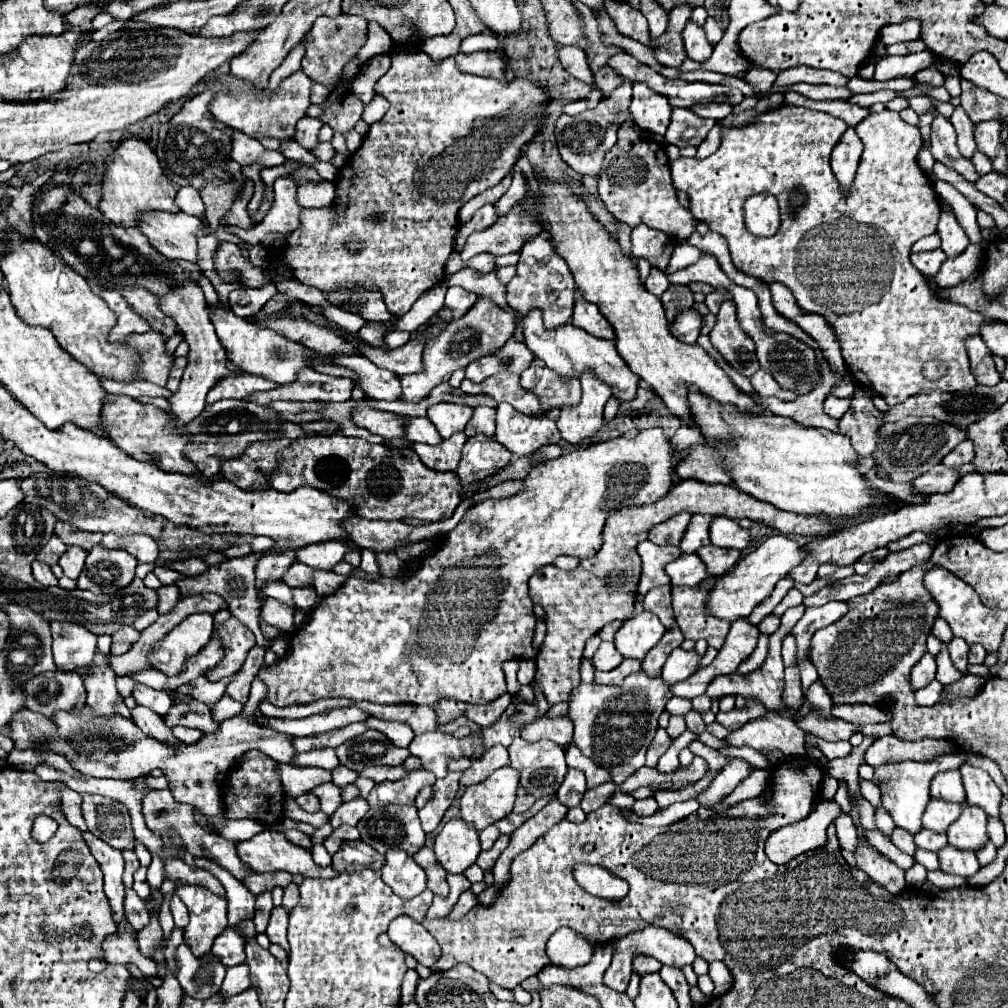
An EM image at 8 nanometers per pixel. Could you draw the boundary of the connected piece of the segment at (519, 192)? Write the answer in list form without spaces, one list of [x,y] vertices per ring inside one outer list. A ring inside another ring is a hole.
[[[516,170],[514,172],[514,180],[512,180],[512,186],[508,188],[508,192],[496,202],[496,210],[498,210],[498,216],[502,216],[502,214],[506,214],[516,202],[520,202],[522,198],[524,198],[524,194],[526,194],[526,190],[528,190],[528,180],[526,180],[526,176],[524,176],[524,172],[520,172],[520,170]]]

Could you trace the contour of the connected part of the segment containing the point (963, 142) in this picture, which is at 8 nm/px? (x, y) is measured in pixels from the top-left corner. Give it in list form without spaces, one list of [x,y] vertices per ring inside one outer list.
[[[958,106],[950,118],[952,126],[956,128],[956,134],[958,134],[958,146],[960,146],[960,152],[968,158],[968,144],[976,144],[974,138],[970,138],[970,134],[974,136],[974,124],[970,122],[970,118],[966,116],[966,112]]]

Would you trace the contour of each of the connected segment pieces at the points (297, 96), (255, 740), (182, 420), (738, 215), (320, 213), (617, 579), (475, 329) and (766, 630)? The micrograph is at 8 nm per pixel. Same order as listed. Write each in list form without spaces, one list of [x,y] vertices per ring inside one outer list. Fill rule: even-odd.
[[[302,70],[294,72],[286,82],[282,82],[282,90],[278,94],[266,94],[266,90],[256,92],[256,88],[244,80],[234,78],[231,74],[218,76],[216,80],[209,82],[207,90],[215,92],[214,102],[210,104],[210,112],[216,120],[228,124],[234,130],[240,130],[256,140],[260,138],[276,138],[280,144],[286,144],[288,140],[294,140],[296,124],[300,118],[306,116],[306,110],[310,108],[310,88],[312,78],[306,78]]]
[[[254,678],[252,692],[248,702],[244,704],[244,710],[220,724],[220,730],[216,734],[204,734],[200,742],[180,748],[170,748],[166,744],[160,744],[158,740],[142,734],[138,726],[124,716],[114,718],[94,718],[90,714],[90,708],[86,706],[80,712],[62,712],[54,716],[54,722],[58,722],[58,730],[62,730],[62,742],[54,742],[54,746],[46,746],[46,750],[54,750],[64,754],[76,770],[80,770],[84,776],[94,778],[120,778],[120,780],[132,780],[138,776],[150,774],[154,768],[162,768],[162,772],[170,778],[172,796],[178,798],[178,802],[192,804],[208,824],[212,824],[214,832],[218,832],[226,840],[246,840],[254,834],[262,832],[266,826],[262,826],[256,820],[230,820],[224,814],[220,786],[214,782],[214,774],[218,770],[230,770],[234,758],[246,754],[248,750],[260,750],[266,756],[270,756],[276,762],[288,764],[292,756],[296,754],[290,746],[290,736],[280,734],[268,726],[258,724],[256,710],[263,700],[266,700],[266,684],[260,678]]]
[[[186,282],[186,288],[166,294],[166,298],[160,298],[160,302],[162,302],[162,310],[166,310],[166,314],[174,314],[178,328],[184,332],[184,340],[190,344],[188,366],[186,366],[184,376],[180,380],[180,388],[176,394],[170,396],[172,414],[178,418],[178,424],[188,424],[204,410],[204,398],[212,386],[216,386],[222,378],[226,378],[230,374],[242,374],[242,372],[234,372],[228,368],[226,354],[224,354],[222,344],[214,332],[212,320],[208,316],[208,306],[206,306],[202,288],[198,284]]]
[[[780,106],[776,110],[758,114],[750,126],[724,128],[722,144],[712,156],[702,160],[682,156],[676,158],[670,164],[672,182],[676,190],[688,194],[690,212],[694,218],[706,222],[712,232],[718,232],[726,238],[732,262],[740,272],[764,280],[766,284],[782,282],[792,290],[798,306],[804,312],[822,314],[830,322],[840,340],[842,356],[848,370],[852,372],[852,378],[862,386],[876,390],[890,406],[900,404],[922,390],[968,390],[976,384],[976,380],[970,372],[966,340],[980,334],[980,328],[988,322],[988,316],[970,310],[964,304],[942,300],[938,296],[938,288],[932,288],[910,262],[910,246],[922,236],[936,232],[938,216],[942,212],[930,178],[916,164],[916,154],[922,148],[920,130],[906,124],[894,110],[868,114],[860,124],[856,124],[854,130],[864,144],[864,152],[850,194],[844,194],[832,174],[830,152],[846,128],[848,124],[844,120],[826,112],[800,106]],[[758,192],[770,192],[780,202],[782,226],[770,238],[758,238],[750,234],[744,228],[742,210],[738,210],[738,206],[742,206],[750,194]],[[796,192],[806,196],[800,206],[792,204]],[[904,252],[906,274],[902,270]],[[928,360],[948,364],[946,374],[938,380],[926,380],[922,368]]]
[[[396,50],[390,52],[392,58],[392,66],[390,70],[376,82],[376,94],[384,96],[390,102],[390,110],[384,114],[384,118],[376,124],[370,126],[370,132],[366,134],[362,146],[350,156],[348,164],[340,170],[338,174],[338,184],[336,184],[336,202],[332,208],[324,208],[324,210],[304,210],[302,212],[302,226],[298,230],[294,230],[288,236],[288,244],[282,252],[282,260],[286,260],[286,266],[292,268],[294,276],[308,286],[314,286],[318,290],[322,290],[324,294],[334,294],[338,290],[350,290],[352,286],[364,288],[364,290],[378,290],[388,306],[388,310],[394,316],[402,316],[406,314],[412,304],[418,300],[418,296],[422,296],[426,290],[438,286],[440,282],[444,282],[444,264],[450,256],[450,252],[454,250],[454,236],[458,232],[458,210],[476,194],[482,194],[484,190],[496,186],[506,174],[512,172],[514,164],[520,158],[520,152],[526,144],[530,144],[530,140],[540,132],[544,118],[546,118],[546,108],[550,104],[550,96],[546,94],[546,90],[542,90],[540,86],[536,86],[530,78],[514,78],[514,80],[492,80],[492,78],[484,78],[484,76],[472,76],[472,74],[464,74],[456,68],[454,58],[446,58],[442,62],[432,60],[426,52],[422,50]],[[370,214],[382,214],[382,222],[370,222]],[[348,240],[360,240],[362,248],[356,252],[350,252],[346,248]]]
[[[680,480],[672,486],[670,494],[654,504],[644,506],[630,506],[620,508],[606,520],[602,532],[602,548],[592,556],[580,562],[580,566],[572,572],[558,570],[554,566],[542,566],[530,578],[530,598],[534,604],[540,604],[546,612],[546,638],[542,648],[536,656],[536,684],[544,692],[548,704],[568,702],[570,690],[580,684],[580,660],[584,642],[602,630],[602,626],[614,620],[628,620],[634,614],[634,602],[638,596],[638,582],[640,582],[640,556],[636,552],[638,542],[648,538],[650,528],[656,524],[680,514],[714,514],[714,516],[728,516],[732,520],[738,518],[752,518],[760,520],[782,534],[800,534],[800,536],[814,536],[814,534],[832,534],[834,526],[824,522],[822,518],[814,516],[800,516],[778,510],[766,502],[758,502],[750,498],[746,492],[738,490],[736,486],[710,486],[698,480]]]
[[[480,298],[462,318],[450,322],[438,338],[430,340],[430,346],[426,346],[424,356],[422,356],[422,370],[416,374],[408,374],[408,376],[400,378],[400,384],[402,384],[400,400],[412,402],[412,404],[422,402],[432,392],[434,386],[448,382],[450,374],[456,368],[464,368],[470,360],[480,358],[482,354],[494,352],[498,346],[502,346],[502,342],[506,342],[506,338],[510,338],[514,334],[516,314],[518,314],[516,310],[500,308],[490,298]],[[484,334],[490,340],[484,340]]]
[[[766,616],[760,624],[758,624],[758,628],[760,628],[760,632],[762,634],[774,634],[776,630],[778,630],[778,626],[780,626],[780,618],[776,618],[776,616]]]

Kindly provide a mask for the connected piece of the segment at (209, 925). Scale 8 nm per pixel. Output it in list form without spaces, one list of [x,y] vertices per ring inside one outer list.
[[[180,884],[176,894],[190,910],[190,924],[184,928],[184,940],[190,942],[194,954],[206,954],[214,938],[228,926],[226,898],[204,886]]]

